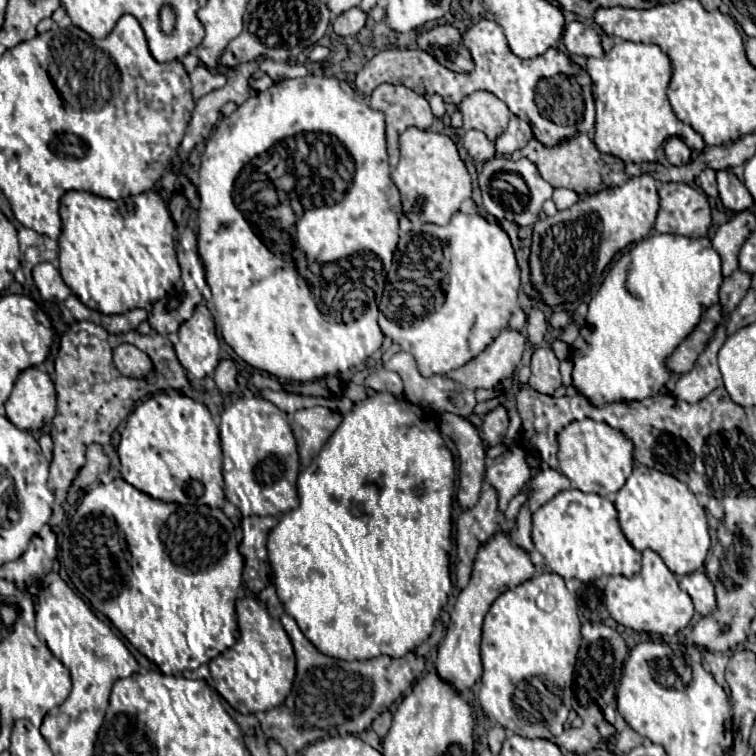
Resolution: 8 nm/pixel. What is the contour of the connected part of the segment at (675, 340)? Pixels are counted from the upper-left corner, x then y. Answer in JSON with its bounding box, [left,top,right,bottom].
[570,234,720,408]

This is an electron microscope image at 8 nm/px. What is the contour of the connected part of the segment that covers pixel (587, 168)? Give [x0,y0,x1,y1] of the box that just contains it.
[514,134,602,196]

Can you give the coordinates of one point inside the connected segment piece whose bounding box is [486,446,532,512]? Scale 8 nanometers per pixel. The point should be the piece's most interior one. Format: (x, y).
(509, 473)

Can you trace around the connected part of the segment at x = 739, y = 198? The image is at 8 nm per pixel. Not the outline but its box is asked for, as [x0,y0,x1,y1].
[716,170,754,212]

